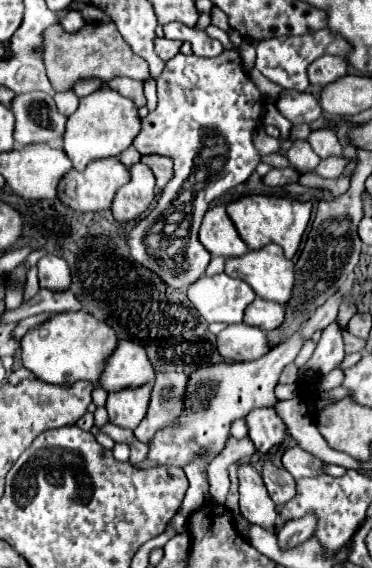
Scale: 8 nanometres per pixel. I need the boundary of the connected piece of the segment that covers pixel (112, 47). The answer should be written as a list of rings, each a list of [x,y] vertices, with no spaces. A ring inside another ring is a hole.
[[[86,24],[76,34],[64,32],[62,26],[52,26],[44,34],[44,42],[44,64],[56,92],[72,92],[74,84],[86,78],[100,78],[102,82],[108,82],[116,76],[128,76],[144,82],[150,76],[148,63],[131,51],[114,24]]]

